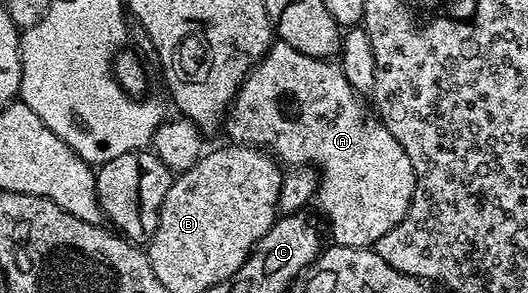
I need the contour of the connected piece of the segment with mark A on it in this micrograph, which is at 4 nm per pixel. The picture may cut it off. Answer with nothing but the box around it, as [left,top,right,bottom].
[224,42,416,248]

